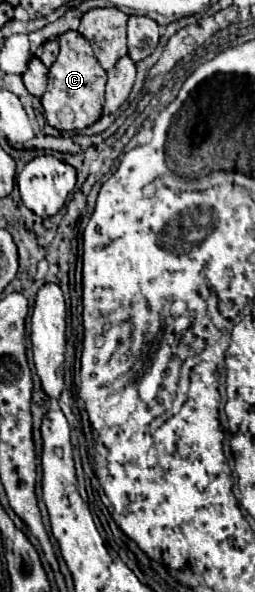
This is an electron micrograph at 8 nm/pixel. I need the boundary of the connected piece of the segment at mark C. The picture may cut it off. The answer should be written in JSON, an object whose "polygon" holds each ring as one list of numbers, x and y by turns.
{"polygon":[[67,31,59,37,59,57,49,69,49,85,41,97,43,115,47,123,59,131,75,131,93,125,101,117,103,91,107,73,93,55,89,41,77,31]]}

